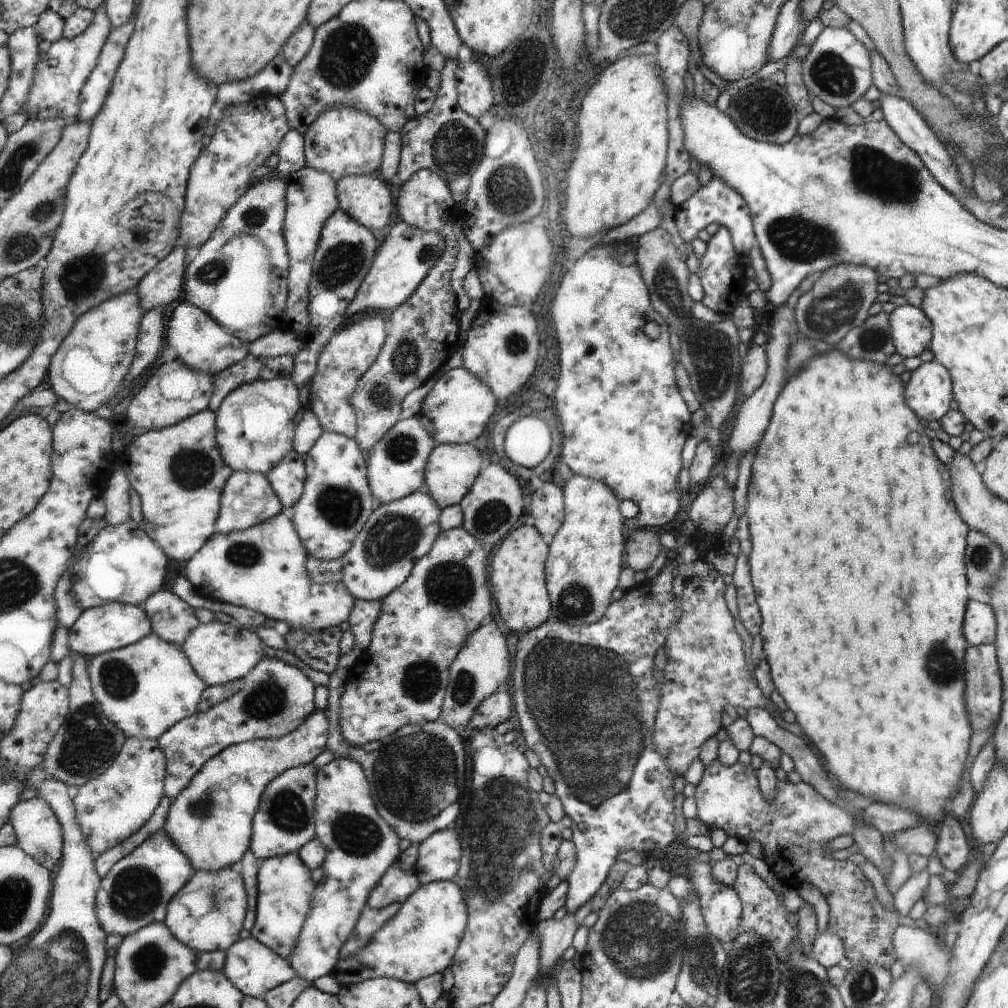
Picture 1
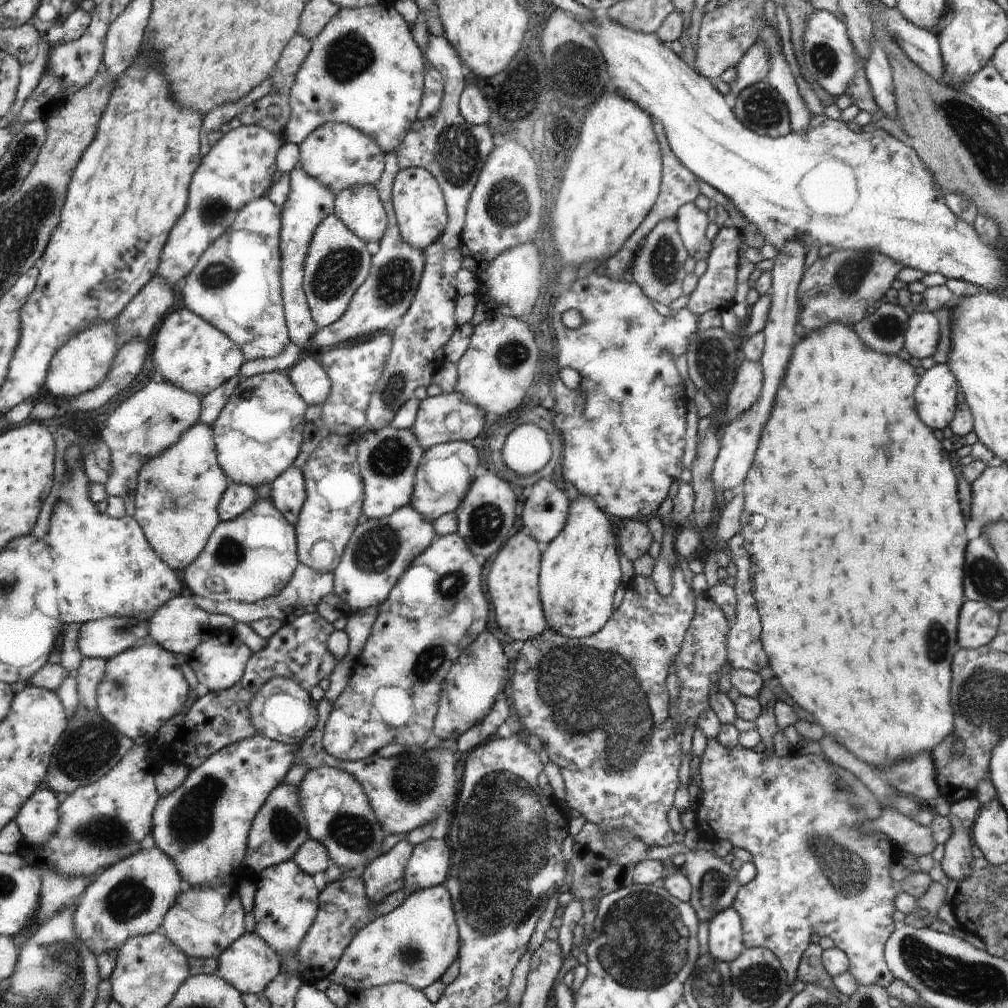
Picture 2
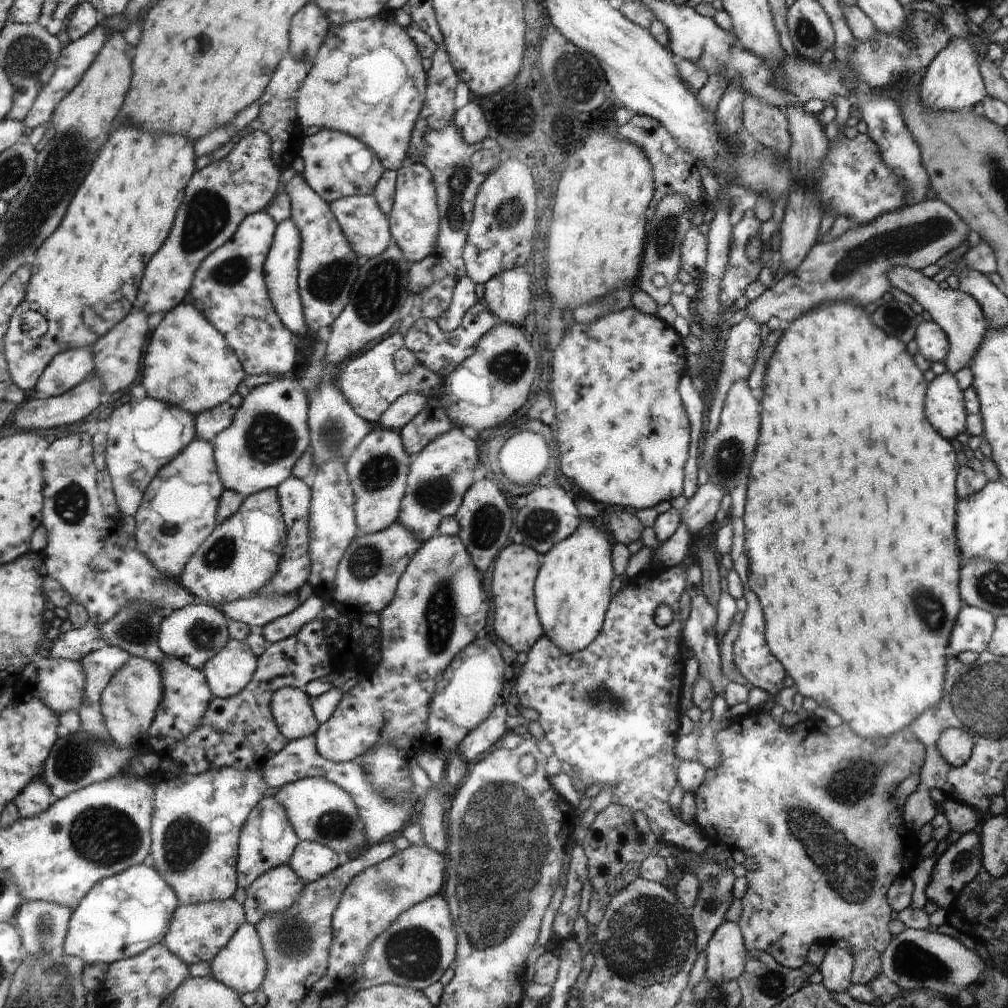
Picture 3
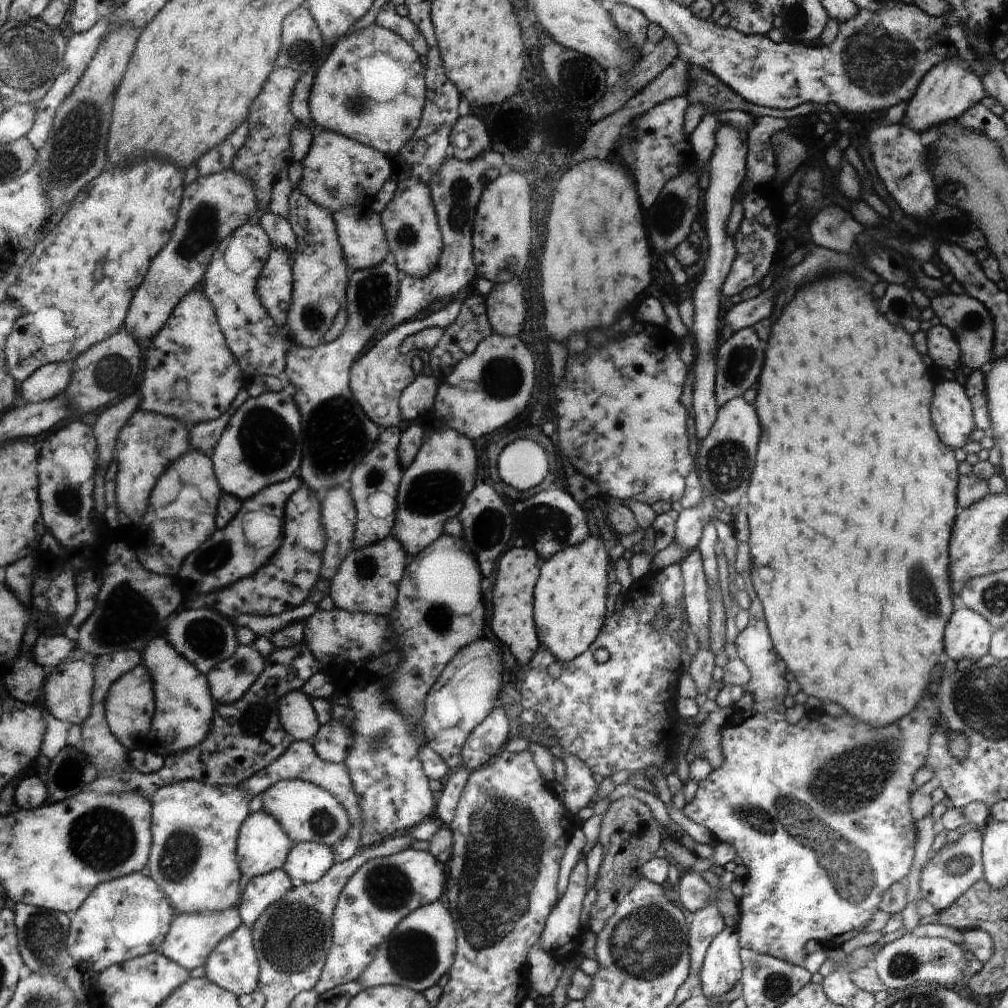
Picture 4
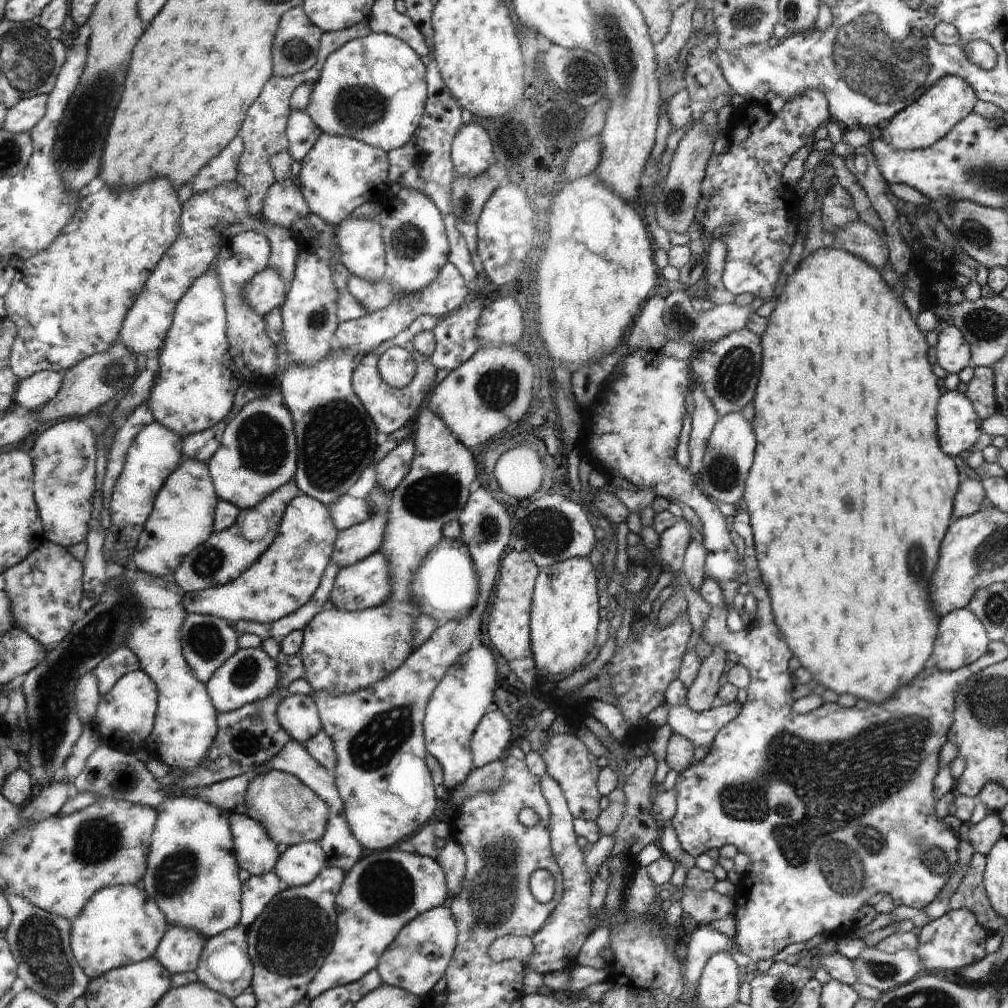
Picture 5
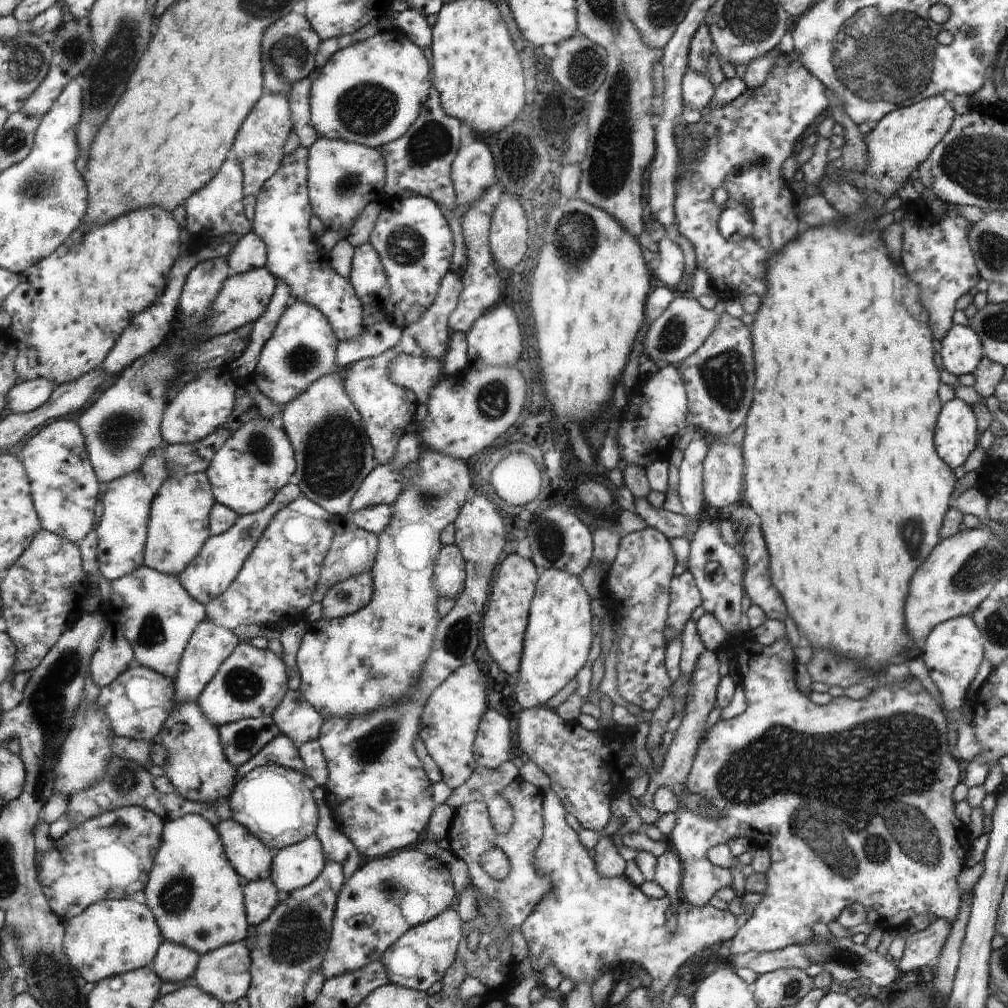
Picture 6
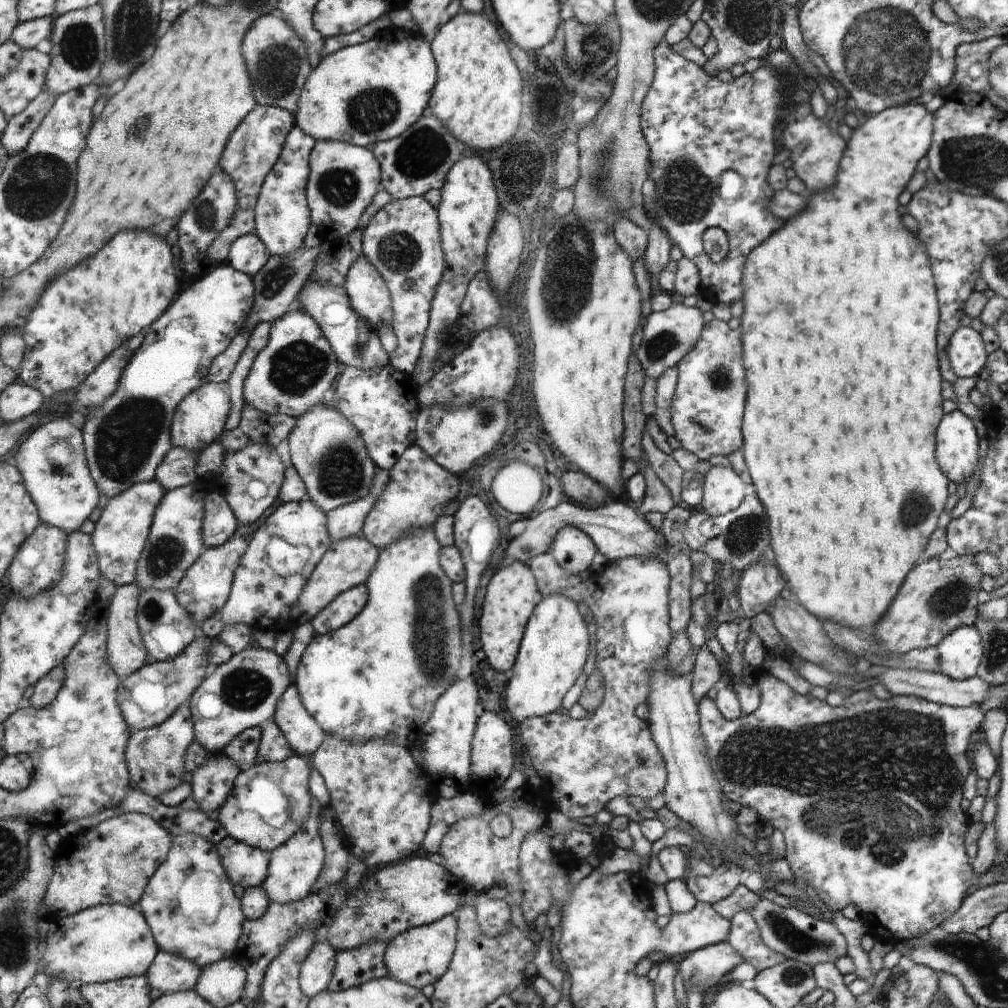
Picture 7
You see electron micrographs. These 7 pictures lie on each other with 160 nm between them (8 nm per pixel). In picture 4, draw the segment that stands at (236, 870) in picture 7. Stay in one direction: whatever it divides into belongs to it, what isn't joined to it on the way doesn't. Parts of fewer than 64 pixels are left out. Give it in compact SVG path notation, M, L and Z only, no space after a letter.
M263 810L255 812L254 816L250 816L250 820L246 820L241 830L239 857L243 874L252 878L284 868L289 852L295 844L276 817Z

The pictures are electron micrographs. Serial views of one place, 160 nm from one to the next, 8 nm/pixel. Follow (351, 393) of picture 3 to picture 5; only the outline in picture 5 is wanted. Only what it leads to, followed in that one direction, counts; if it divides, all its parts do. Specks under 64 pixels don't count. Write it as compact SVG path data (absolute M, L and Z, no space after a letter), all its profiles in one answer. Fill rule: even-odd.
M422 315L414 319L414 322L410 324L405 331L400 332L396 336L393 336L390 340L383 342L375 348L372 352L365 354L360 358L358 368L354 369L353 374L353 389L357 393L357 396L361 399L361 403L365 405L369 415L373 419L373 423L377 427L377 432L382 434L392 434L399 428L406 427L408 422L412 422L418 411L425 405L426 400L433 388L433 382L437 368L433 365L432 361L426 355L423 355L414 349L412 340L418 332L423 330L432 330L440 322L440 319L435 316ZM405 346L410 353L410 359L416 365L416 374L412 379L412 382L404 388L396 388L384 378L380 373L380 358L389 350L390 347Z

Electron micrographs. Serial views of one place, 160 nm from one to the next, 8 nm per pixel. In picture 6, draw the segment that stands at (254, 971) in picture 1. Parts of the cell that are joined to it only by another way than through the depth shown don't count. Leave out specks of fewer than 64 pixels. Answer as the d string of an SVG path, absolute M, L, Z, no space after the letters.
M246 941L226 945L201 957L197 984L226 1004L246 998L252 984L252 952Z

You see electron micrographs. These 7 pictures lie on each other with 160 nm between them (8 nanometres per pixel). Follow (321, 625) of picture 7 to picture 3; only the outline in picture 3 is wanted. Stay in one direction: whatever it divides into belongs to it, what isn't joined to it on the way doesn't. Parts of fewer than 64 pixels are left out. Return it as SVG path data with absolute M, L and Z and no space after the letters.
M398 522L378 533L358 534L337 568L331 603L340 615L352 616L355 619L372 612L379 614L396 598L402 573L419 548L420 538L416 533Z

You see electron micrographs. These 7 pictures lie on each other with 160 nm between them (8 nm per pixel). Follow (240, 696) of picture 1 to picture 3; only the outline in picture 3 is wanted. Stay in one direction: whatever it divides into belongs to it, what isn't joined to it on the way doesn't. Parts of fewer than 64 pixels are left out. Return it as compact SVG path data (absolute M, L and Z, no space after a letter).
M279 688L274 692L272 708L277 727L289 741L316 735L320 721L313 711L312 698L304 690Z

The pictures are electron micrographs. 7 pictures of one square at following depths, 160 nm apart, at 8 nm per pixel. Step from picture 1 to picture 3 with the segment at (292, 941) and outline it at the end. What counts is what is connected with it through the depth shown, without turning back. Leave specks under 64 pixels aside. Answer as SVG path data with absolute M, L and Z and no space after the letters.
M288 864L265 872L245 889L246 923L256 926L266 914L282 914L300 900L304 886Z

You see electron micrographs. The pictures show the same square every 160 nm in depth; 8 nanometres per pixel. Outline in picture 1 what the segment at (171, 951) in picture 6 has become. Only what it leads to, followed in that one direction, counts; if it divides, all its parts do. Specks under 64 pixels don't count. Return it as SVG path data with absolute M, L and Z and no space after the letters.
M239 868L197 871L169 906L165 923L173 933L200 954L229 951L242 938L247 911L246 882Z

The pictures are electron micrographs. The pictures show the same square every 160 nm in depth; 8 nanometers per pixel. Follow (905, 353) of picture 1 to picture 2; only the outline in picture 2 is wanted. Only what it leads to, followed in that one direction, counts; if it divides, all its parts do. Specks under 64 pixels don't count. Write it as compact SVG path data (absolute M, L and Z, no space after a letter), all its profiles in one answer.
M915 312L910 315L903 339L904 348L912 356L919 359L934 356L941 340L938 316L930 312Z

